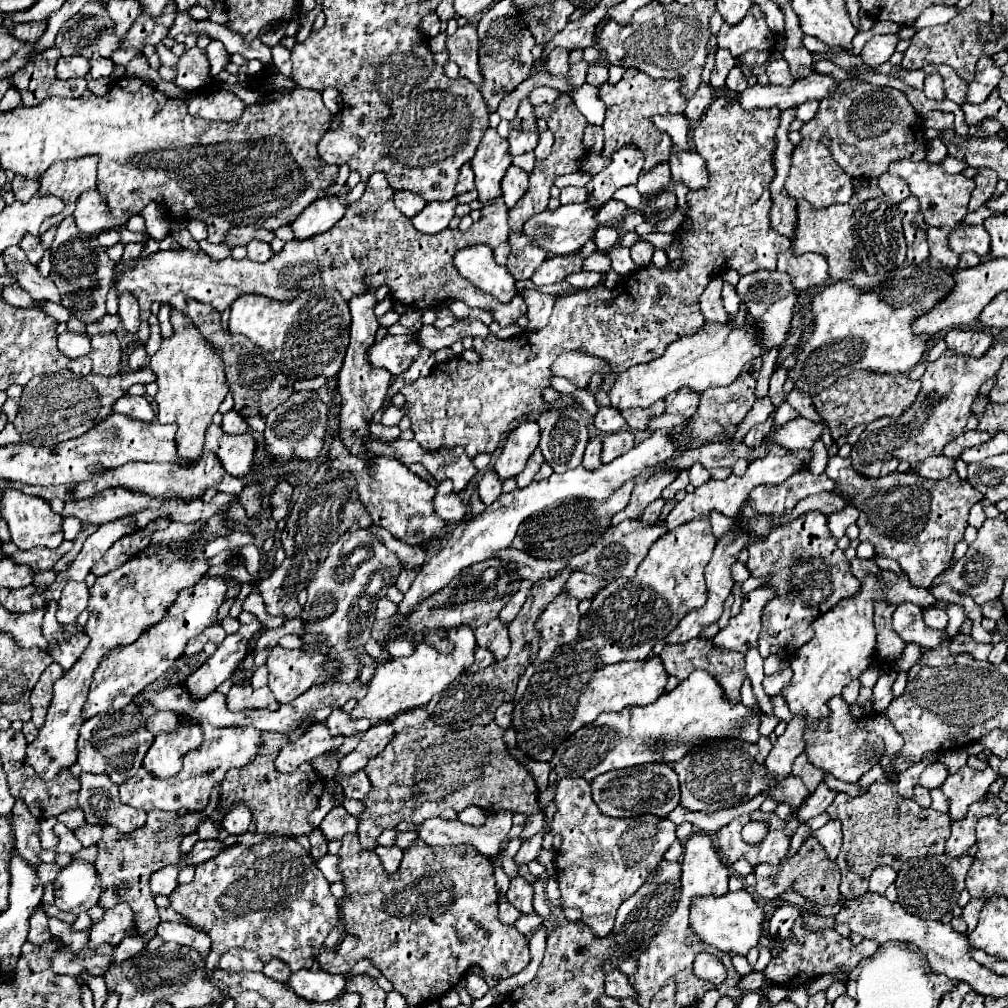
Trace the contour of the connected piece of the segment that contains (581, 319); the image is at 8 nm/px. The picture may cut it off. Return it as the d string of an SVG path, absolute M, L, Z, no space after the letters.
M718 98L710 104L700 126L692 134L692 148L706 160L706 170L710 174L710 182L702 190L688 192L688 210L684 214L684 224L674 230L672 244L664 250L668 260L684 260L686 266L682 270L676 268L656 268L654 264L642 266L628 276L620 276L614 288L596 286L590 290L580 290L572 294L564 294L556 300L552 318L548 326L538 332L522 332L522 336L512 338L498 338L488 334L484 340L474 338L474 350L480 356L478 364L470 364L464 358L450 358L434 366L434 372L426 378L418 378L414 384L402 388L410 410L408 416L412 420L414 440L424 450L438 450L438 448L456 448L464 446L468 456L478 456L482 452L492 454L500 448L504 434L510 432L514 422L524 420L532 412L536 412L542 404L542 390L550 386L552 380L552 362L564 352L584 352L590 356L598 356L608 360L610 372L600 384L596 392L598 406L610 406L610 386L616 382L616 374L622 374L634 364L646 364L658 358L666 346L680 336L694 334L702 324L704 316L698 306L698 298L708 286L708 282L734 268L740 276L756 272L756 270L776 270L776 256L790 248L790 238L780 236L770 226L770 208L772 198L768 192L768 184L774 178L774 164L772 152L776 144L776 128L780 122L780 110L774 108L756 108L756 110L742 110L736 98Z

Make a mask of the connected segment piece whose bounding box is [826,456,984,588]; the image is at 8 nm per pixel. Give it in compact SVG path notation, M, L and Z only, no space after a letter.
M830 456L826 474L836 482L834 492L850 498L850 506L860 510L856 522L860 540L870 542L878 556L898 560L910 584L922 588L928 588L932 580L948 568L954 546L964 538L970 508L984 500L982 494L956 472L938 482L918 478L914 472L892 472L872 480L856 474L850 458Z

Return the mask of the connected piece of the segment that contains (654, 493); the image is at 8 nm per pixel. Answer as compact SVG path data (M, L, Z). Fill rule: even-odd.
M666 468L666 470L660 470L658 474L652 474L650 478L646 478L646 482L640 482L632 492L630 504L612 518L612 526L616 526L622 520L636 520L650 502L660 498L662 490L674 482L678 472L680 472L678 468Z

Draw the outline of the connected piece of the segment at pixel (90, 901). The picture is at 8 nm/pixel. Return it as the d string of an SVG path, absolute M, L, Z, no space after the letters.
M72 862L62 868L54 880L56 900L54 904L60 910L80 914L98 902L100 878L90 862Z

